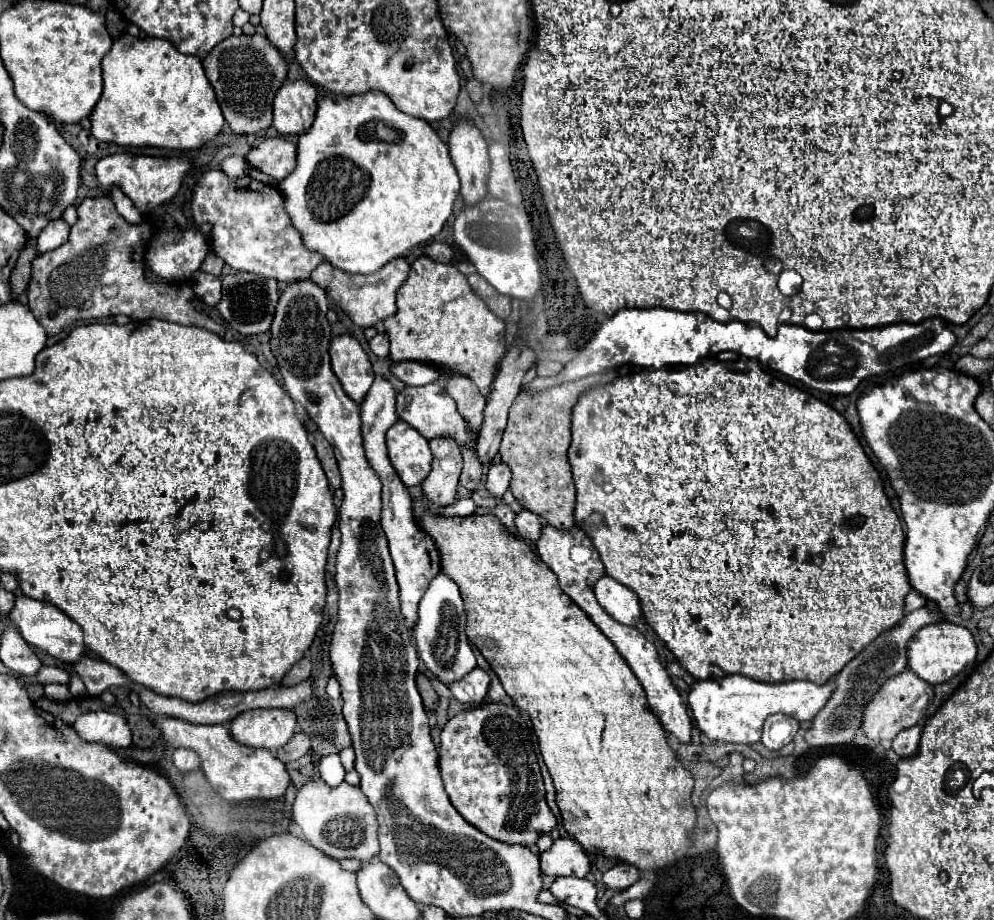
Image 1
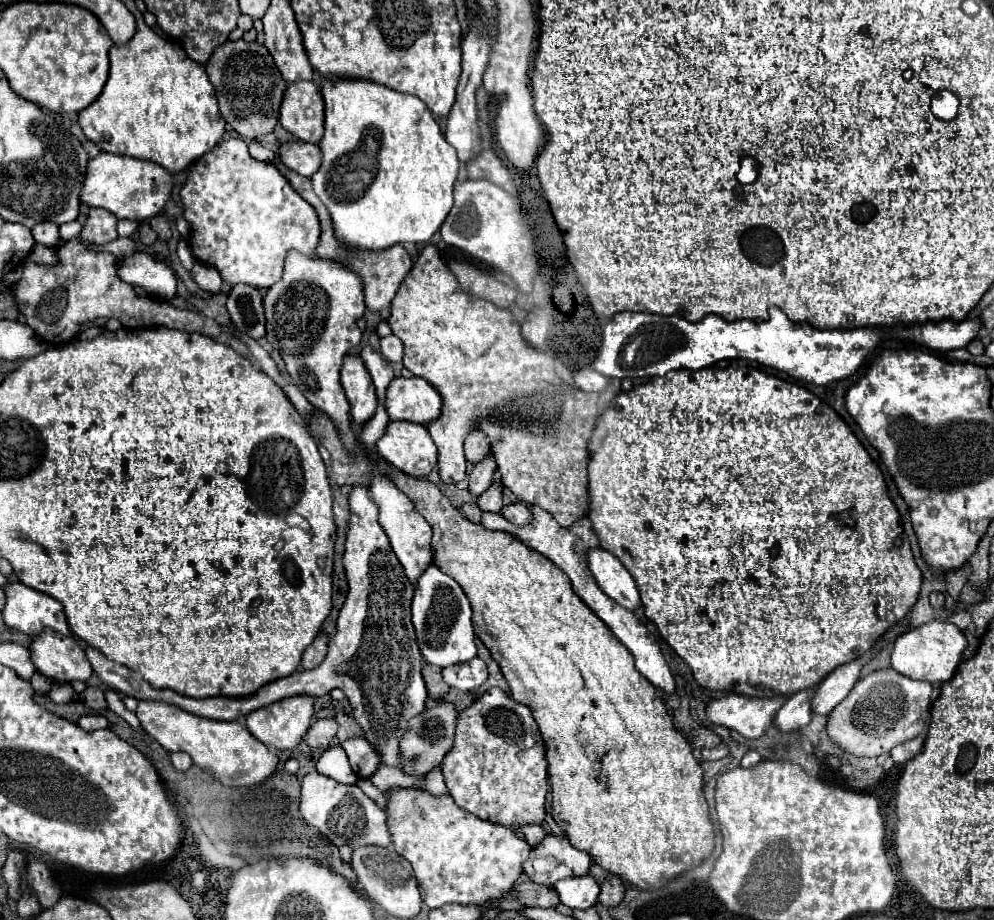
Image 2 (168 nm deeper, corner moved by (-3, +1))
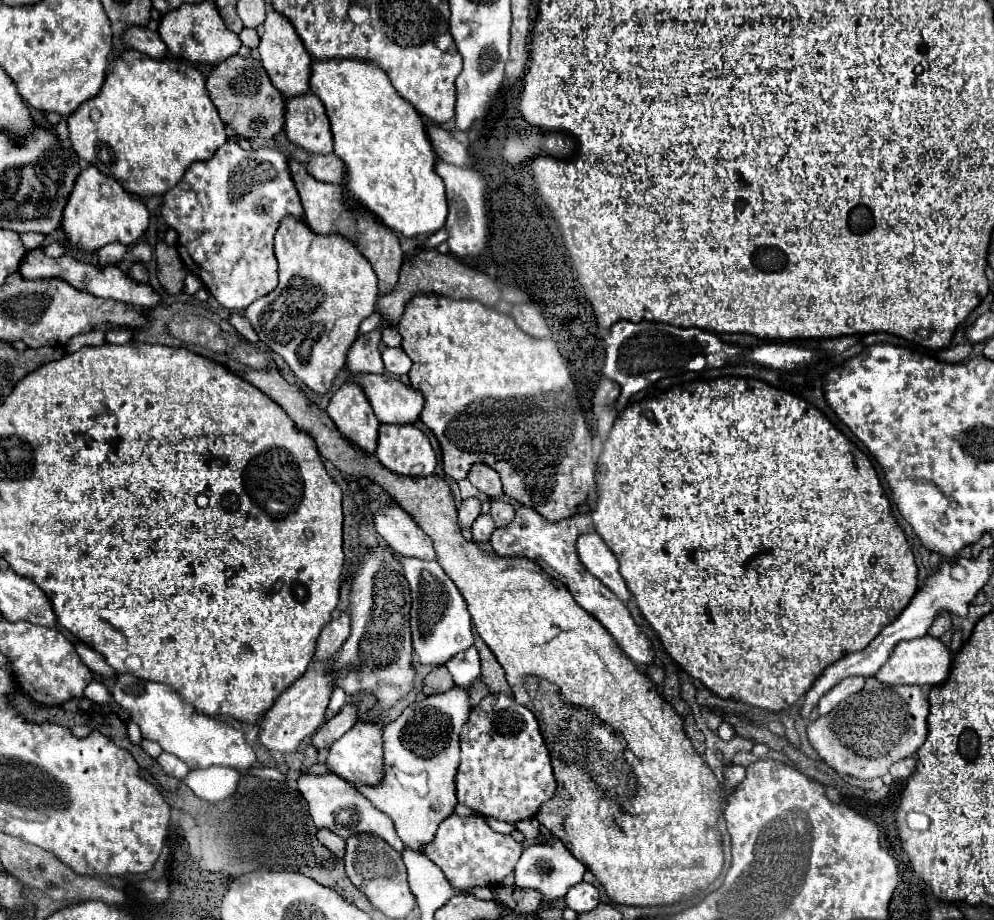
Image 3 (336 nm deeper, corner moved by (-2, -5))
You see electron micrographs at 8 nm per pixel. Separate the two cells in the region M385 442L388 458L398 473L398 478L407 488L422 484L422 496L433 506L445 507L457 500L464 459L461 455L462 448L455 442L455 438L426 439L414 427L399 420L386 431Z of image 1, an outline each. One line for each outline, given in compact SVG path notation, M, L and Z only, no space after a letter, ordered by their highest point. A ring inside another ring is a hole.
M399 420L386 431L385 442L388 458L407 488L421 484L428 477L433 461L429 439Z
M432 438L429 446L433 455L430 474L421 483L424 498L433 506L449 506L457 500L459 478L464 459L455 438Z

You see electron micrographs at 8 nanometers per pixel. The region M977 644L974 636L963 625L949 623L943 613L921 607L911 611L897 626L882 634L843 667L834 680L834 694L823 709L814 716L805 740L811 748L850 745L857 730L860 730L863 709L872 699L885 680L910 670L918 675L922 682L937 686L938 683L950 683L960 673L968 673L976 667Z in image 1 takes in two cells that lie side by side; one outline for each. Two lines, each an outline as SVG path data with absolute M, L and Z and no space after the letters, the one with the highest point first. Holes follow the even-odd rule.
M926 606L911 611L897 626L883 631L855 659L849 661L840 671L840 674L836 674L834 678L836 682L834 694L830 696L826 706L814 716L809 731L805 734L805 740L811 748L839 746L842 744L850 745L856 731L860 730L863 709L872 699L874 693L878 691L885 680L907 670L906 644L911 636L921 627L943 620L945 620L943 613L929 610Z
M943 620L921 627L906 644L907 670L918 675L922 682L937 686L950 683L960 673L968 673L976 667L977 644L974 636L963 625Z

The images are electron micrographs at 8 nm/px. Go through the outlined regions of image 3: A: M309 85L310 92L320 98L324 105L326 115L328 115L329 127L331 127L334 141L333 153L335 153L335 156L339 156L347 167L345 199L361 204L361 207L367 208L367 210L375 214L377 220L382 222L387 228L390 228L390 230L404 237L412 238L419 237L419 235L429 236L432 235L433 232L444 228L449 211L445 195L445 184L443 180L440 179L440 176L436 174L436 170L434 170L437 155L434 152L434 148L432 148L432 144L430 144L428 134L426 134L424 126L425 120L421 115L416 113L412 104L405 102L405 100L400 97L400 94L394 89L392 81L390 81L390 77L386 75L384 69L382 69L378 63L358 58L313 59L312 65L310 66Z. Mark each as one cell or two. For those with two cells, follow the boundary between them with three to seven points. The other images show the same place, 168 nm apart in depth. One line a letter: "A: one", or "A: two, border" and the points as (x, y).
A: one

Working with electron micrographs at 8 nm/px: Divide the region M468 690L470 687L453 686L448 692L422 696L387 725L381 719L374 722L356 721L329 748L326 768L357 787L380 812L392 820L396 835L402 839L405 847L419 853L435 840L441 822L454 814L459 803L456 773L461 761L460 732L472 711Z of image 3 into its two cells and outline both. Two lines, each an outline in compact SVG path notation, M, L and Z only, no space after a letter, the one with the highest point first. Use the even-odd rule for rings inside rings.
M453 686L448 692L422 696L408 705L383 731L383 771L379 784L357 787L394 823L405 847L421 853L435 840L438 827L458 806L456 773L461 761L460 732L472 706L470 687Z
M381 719L374 720L374 722L356 721L356 724L329 748L330 754L326 758L326 768L355 787L379 784L384 776L384 728L385 725Z

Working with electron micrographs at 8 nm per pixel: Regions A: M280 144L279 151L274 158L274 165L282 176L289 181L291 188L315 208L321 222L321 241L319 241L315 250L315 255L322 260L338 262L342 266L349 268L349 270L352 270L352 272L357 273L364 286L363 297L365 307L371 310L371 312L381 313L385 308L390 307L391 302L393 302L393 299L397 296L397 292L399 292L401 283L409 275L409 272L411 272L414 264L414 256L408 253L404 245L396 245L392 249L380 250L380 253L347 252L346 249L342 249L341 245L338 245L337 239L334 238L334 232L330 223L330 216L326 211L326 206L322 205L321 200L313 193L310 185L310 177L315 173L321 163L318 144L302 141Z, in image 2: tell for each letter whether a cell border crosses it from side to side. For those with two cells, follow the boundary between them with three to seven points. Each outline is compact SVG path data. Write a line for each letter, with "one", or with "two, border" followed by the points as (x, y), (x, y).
A: two, border (276, 157), (294, 172), (309, 177)

